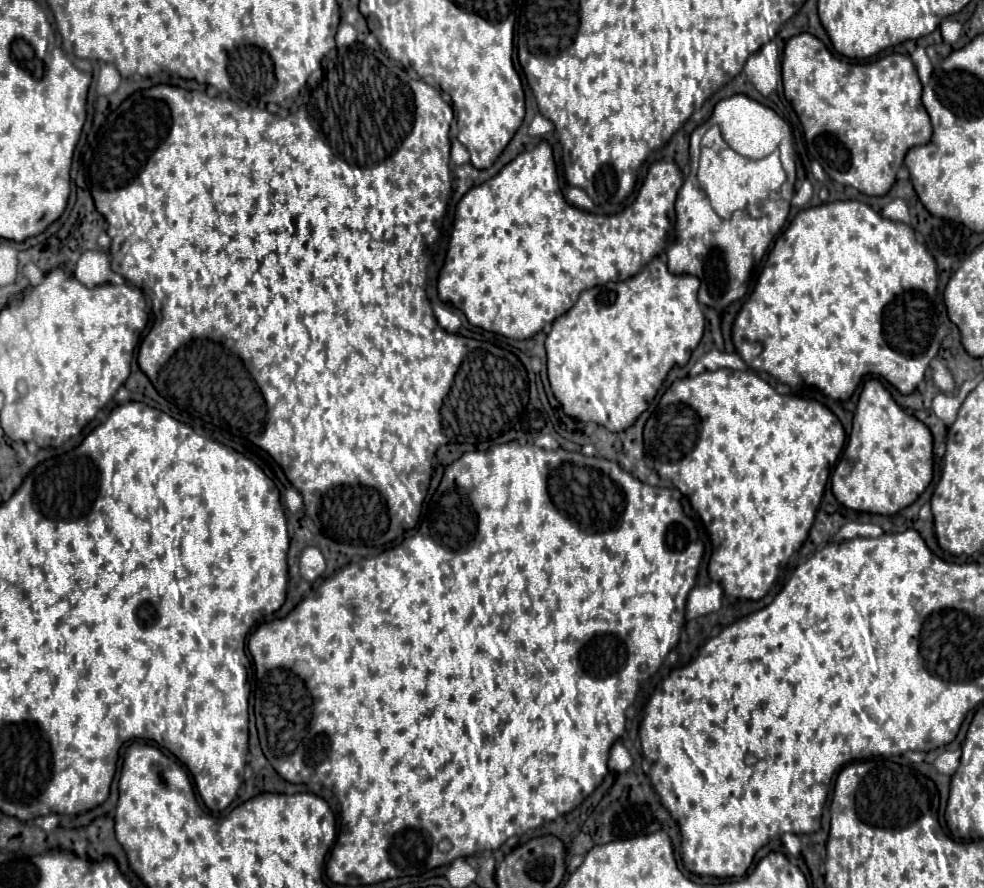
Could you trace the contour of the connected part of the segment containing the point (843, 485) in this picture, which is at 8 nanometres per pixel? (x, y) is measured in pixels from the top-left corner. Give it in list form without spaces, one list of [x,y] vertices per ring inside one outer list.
[[[868,379],[858,397],[850,441],[836,463],[832,493],[840,503],[856,511],[892,515],[912,505],[932,481],[930,429],[908,415],[878,379]]]

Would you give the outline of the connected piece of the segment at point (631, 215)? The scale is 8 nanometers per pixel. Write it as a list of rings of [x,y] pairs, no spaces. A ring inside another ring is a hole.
[[[540,141],[532,151],[522,151],[498,175],[494,175],[492,179],[484,181],[478,187],[472,187],[460,199],[456,213],[454,213],[454,227],[452,227],[446,259],[444,259],[444,265],[440,269],[440,277],[438,277],[438,295],[440,295],[442,301],[450,299],[450,303],[454,307],[462,309],[466,319],[476,327],[482,327],[486,331],[500,333],[500,335],[506,335],[506,337],[512,337],[512,339],[534,337],[538,331],[542,331],[544,323],[552,323],[556,317],[564,315],[574,305],[580,291],[594,287],[594,285],[608,283],[608,281],[624,281],[624,279],[636,275],[652,257],[656,257],[660,251],[664,251],[664,239],[672,233],[672,221],[666,213],[674,213],[674,201],[676,201],[680,187],[682,187],[682,173],[678,169],[678,165],[670,163],[670,161],[656,161],[656,163],[650,165],[648,175],[646,175],[646,179],[644,179],[644,183],[638,191],[638,197],[630,207],[626,207],[624,211],[620,211],[616,215],[594,215],[594,213],[588,213],[588,211],[582,211],[582,209],[570,205],[564,199],[564,195],[560,193],[560,187],[558,187],[558,179],[556,179],[556,165],[554,165],[554,159],[552,159],[552,149],[550,149],[548,141]]]

